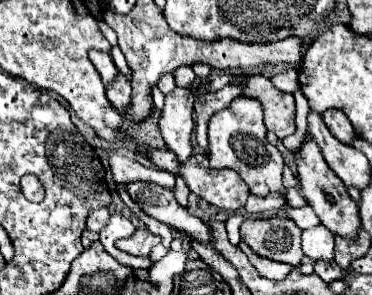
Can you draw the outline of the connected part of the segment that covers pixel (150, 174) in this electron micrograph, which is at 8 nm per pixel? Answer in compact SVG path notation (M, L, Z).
M109 152L109 164L113 170L113 178L119 184L131 182L153 182L167 190L175 190L175 176L163 170L141 166L137 160L131 160L119 152Z

